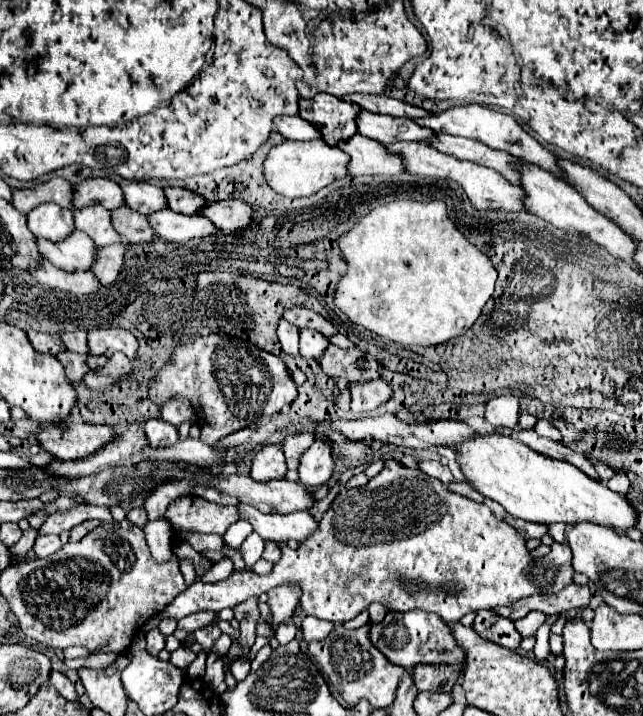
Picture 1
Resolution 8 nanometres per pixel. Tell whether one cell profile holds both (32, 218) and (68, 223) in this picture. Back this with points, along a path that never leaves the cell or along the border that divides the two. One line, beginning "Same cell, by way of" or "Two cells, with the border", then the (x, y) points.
Same cell, by way of (47, 230)

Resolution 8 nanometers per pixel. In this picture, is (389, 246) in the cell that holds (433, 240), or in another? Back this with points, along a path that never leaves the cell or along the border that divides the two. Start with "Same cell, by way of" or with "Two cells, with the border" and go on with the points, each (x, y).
Same cell, by way of (412, 238)

